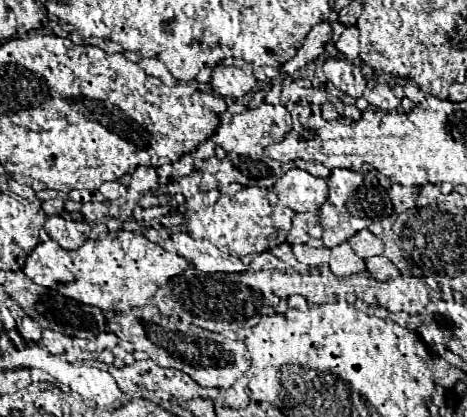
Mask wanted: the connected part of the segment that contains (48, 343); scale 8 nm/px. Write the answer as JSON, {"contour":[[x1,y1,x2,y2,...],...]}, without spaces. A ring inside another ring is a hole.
{"contour":[[44,329,40,343,42,343,52,355,62,355,62,353,72,345,72,339,66,337,66,335,62,335,62,333,58,333,58,331]]}

